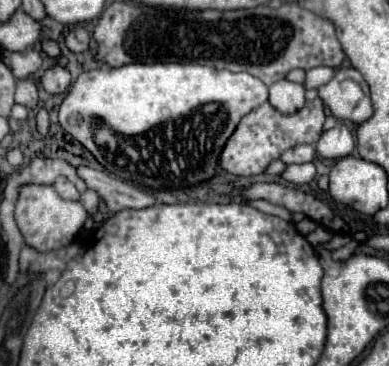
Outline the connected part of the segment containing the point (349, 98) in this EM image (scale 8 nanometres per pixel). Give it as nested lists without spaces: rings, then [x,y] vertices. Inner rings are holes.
[[[337,68],[335,76],[319,88],[319,98],[339,120],[361,124],[373,114],[369,86],[355,68]]]

